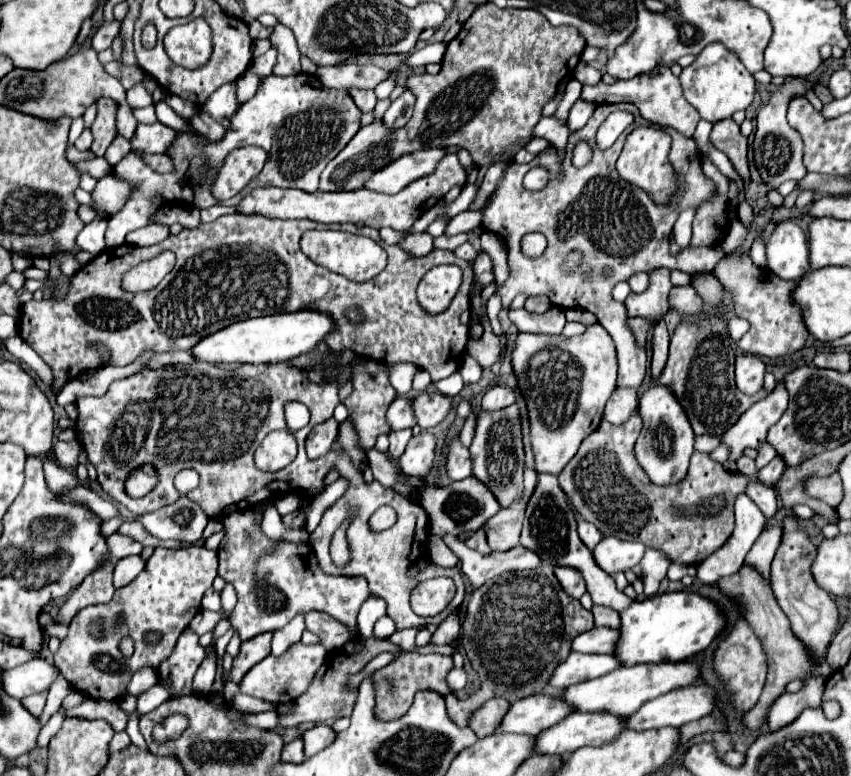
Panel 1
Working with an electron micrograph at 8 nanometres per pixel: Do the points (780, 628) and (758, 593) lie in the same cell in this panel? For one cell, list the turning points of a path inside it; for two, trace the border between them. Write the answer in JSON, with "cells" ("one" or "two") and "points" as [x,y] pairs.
{"cells":"one","points":[[768,613]]}

